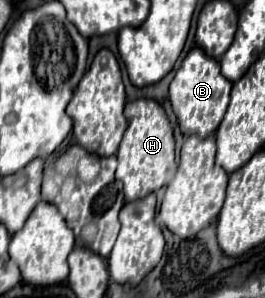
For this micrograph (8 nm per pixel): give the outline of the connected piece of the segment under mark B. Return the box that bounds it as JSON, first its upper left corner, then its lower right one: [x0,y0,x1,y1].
[169,47,233,137]

